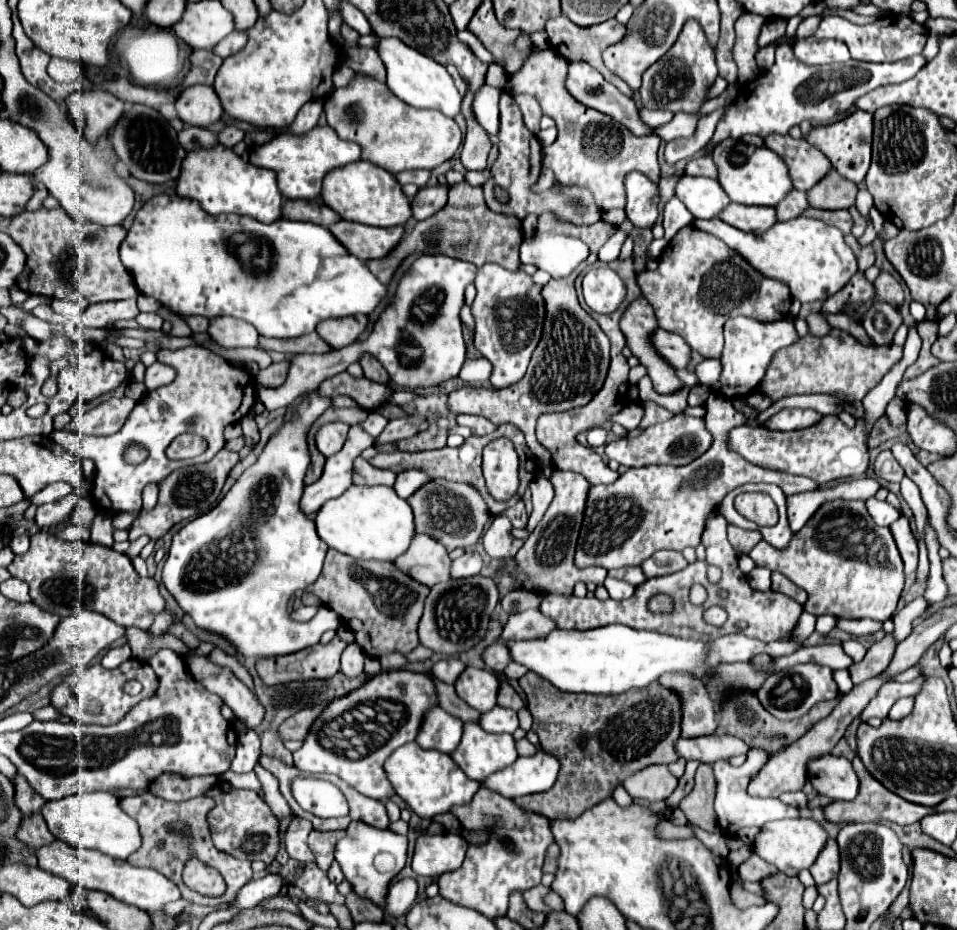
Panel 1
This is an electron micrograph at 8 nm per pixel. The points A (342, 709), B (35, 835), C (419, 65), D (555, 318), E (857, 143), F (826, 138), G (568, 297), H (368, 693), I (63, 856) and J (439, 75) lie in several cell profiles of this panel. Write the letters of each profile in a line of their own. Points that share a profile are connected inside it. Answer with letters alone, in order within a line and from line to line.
A H
B
C J
D G
E F
I

